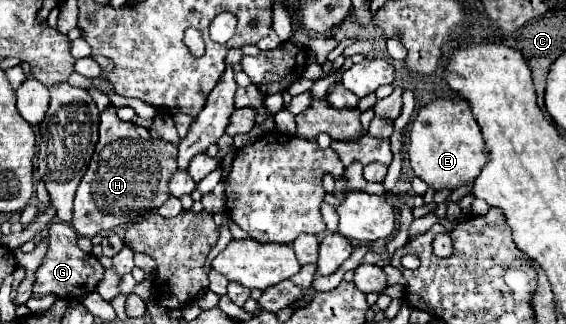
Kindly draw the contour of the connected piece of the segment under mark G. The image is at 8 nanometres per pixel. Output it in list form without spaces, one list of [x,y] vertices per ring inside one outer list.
[[[54,222],[48,228],[50,234],[50,246],[48,246],[48,254],[42,260],[42,266],[36,272],[36,282],[34,282],[34,292],[32,296],[44,296],[44,294],[56,294],[58,298],[82,298],[86,294],[90,294],[96,284],[102,280],[104,276],[104,266],[98,262],[96,256],[86,254],[78,248],[76,240],[78,234],[74,232],[74,228],[70,224],[64,222]]]

